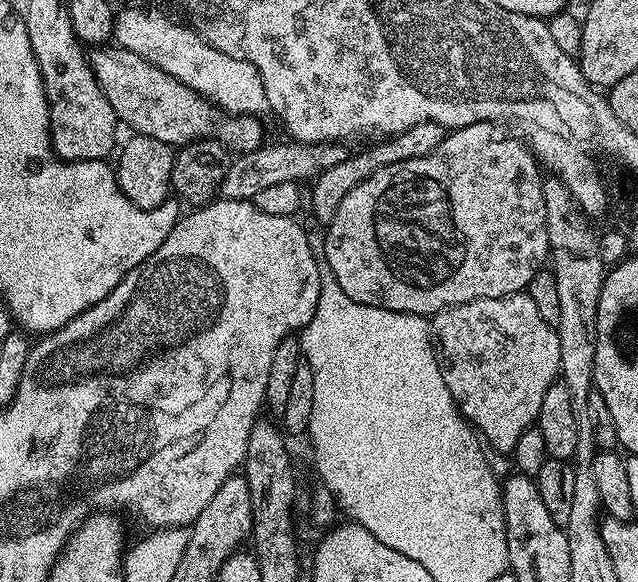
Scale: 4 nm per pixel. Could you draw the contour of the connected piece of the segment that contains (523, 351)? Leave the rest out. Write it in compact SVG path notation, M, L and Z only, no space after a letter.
M522 291L502 297L475 299L471 303L442 309L432 318L431 332L447 391L451 391L461 414L490 450L493 448L505 455L512 454L515 443L519 443L519 435L534 428L539 407L543 407L543 395L547 395L547 387L558 380L561 372L556 328L545 322L528 292Z

